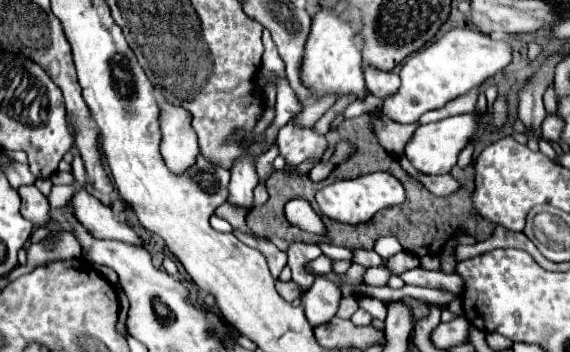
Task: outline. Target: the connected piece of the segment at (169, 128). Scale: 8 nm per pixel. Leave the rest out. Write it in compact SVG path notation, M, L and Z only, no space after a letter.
M166 101L160 103L160 129L162 129L162 157L166 167L182 175L188 167L196 163L200 155L198 137L192 129L192 115L182 107L174 107Z

